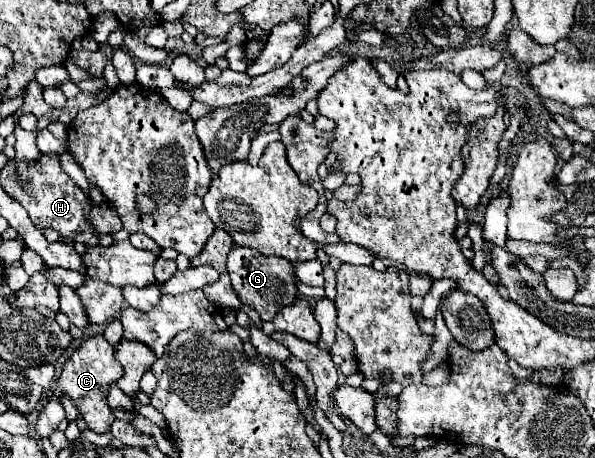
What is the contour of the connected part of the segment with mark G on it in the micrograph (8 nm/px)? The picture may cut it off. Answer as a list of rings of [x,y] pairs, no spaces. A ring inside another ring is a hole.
[[[232,246],[228,252],[228,274],[236,296],[242,300],[242,304],[252,306],[264,322],[270,322],[284,306],[294,304],[298,298],[294,268],[284,258],[266,258],[252,248]]]

